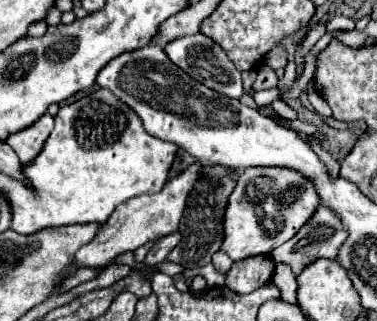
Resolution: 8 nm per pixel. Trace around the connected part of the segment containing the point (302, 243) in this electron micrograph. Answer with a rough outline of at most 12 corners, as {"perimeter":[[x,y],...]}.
{"perimeter":[[320,206],[280,248],[274,264],[298,276],[318,258],[334,260],[348,238],[340,218]]}

